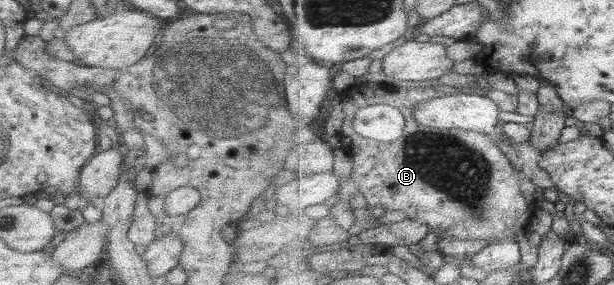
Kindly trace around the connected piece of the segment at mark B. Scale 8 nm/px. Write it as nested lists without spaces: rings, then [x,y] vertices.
[[[399,83],[397,85],[395,84],[393,85],[387,85],[387,84],[386,85],[375,85],[375,84],[374,85],[364,85],[364,84],[356,85],[354,84],[348,89],[344,89],[343,91],[339,92],[342,98],[342,101],[340,102],[340,104],[341,104],[342,111],[344,113],[343,122],[341,124],[341,130],[342,130],[342,126],[344,126],[344,143],[347,146],[350,146],[350,145],[354,146],[353,151],[352,151],[353,152],[352,160],[356,160],[356,164],[353,164],[350,168],[351,172],[349,173],[349,176],[350,178],[356,179],[356,187],[358,188],[358,192],[360,192],[360,194],[365,196],[369,205],[371,205],[374,208],[383,207],[388,212],[392,212],[392,210],[401,210],[407,215],[408,219],[418,220],[420,222],[423,222],[424,224],[428,226],[430,230],[438,230],[439,236],[441,238],[447,238],[447,236],[450,236],[456,239],[468,240],[468,241],[485,240],[485,242],[487,242],[488,245],[492,245],[496,242],[500,242],[501,240],[509,240],[509,238],[511,238],[511,240],[518,240],[518,232],[516,232],[516,227],[518,226],[520,217],[523,214],[526,214],[527,212],[532,212],[532,209],[538,206],[538,203],[528,202],[528,198],[526,198],[526,196],[522,194],[522,188],[520,188],[520,184],[522,184],[522,176],[520,176],[521,172],[518,172],[518,170],[514,168],[514,164],[512,164],[512,162],[510,162],[510,160],[508,160],[508,158],[504,156],[504,152],[502,152],[502,150],[500,150],[500,148],[498,147],[498,142],[496,141],[494,135],[490,132],[482,133],[482,132],[476,132],[476,131],[470,131],[470,130],[462,130],[460,128],[436,128],[436,127],[430,128],[429,126],[422,126],[413,117],[413,114],[414,114],[413,110],[414,108],[417,107],[418,104],[422,104],[422,102],[426,102],[426,100],[432,100],[432,98],[438,98],[440,96],[452,96],[452,94],[462,94],[463,92],[466,92],[466,91],[460,90],[452,86],[444,86],[444,85],[439,85],[438,87],[419,88],[416,90],[411,90],[411,89],[405,89],[404,84],[402,83]]]

